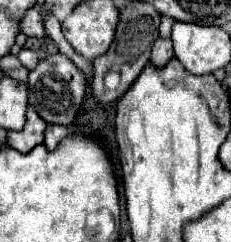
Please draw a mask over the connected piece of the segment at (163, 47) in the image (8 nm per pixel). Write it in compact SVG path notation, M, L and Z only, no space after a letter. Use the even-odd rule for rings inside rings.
M158 38L156 44L152 46L152 52L150 52L150 64L154 68L164 68L164 64L168 64L172 60L174 52L172 52L172 40L164 40L164 38Z

